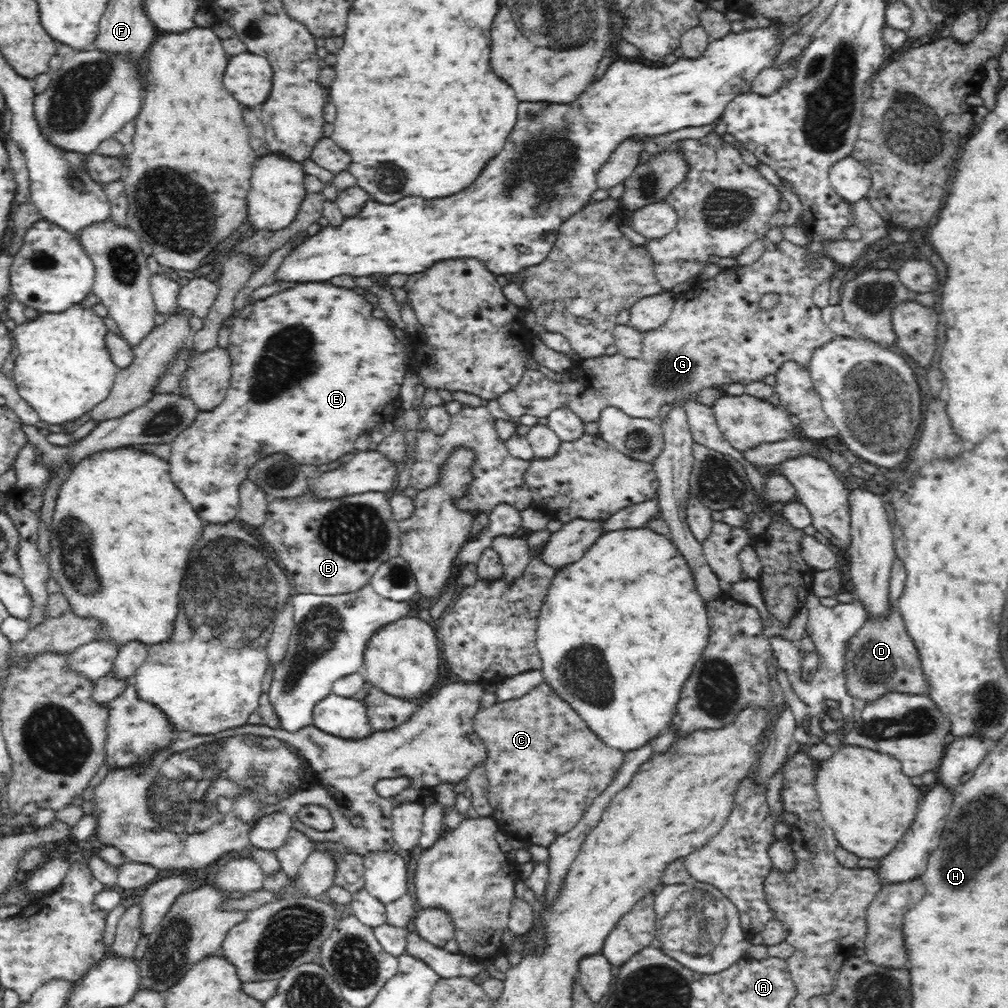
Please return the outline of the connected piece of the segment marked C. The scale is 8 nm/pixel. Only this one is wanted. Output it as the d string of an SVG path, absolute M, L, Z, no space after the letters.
M546 682L538 684L525 696L478 709L473 716L473 727L487 748L484 765L489 782L487 799L491 817L498 822L504 834L547 849L558 836L567 834L578 824L586 808L608 788L624 762L625 752L600 740L583 718L560 700Z

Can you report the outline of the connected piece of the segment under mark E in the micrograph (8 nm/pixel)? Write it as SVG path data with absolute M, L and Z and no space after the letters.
M307 282L297 283L272 296L249 303L233 320L227 348L231 360L231 381L222 404L209 411L199 411L192 424L186 430L179 432L170 443L171 456L168 461L172 482L188 498L188 502L194 506L194 510L198 512L198 516L205 524L226 524L226 522L237 520L240 508L240 484L248 477L251 467L258 460L272 454L284 453L300 465L313 464L319 468L328 468L351 455L358 436L370 433L370 430L380 422L392 420L394 409L397 407L399 390L405 377L405 369L410 363L405 356L402 342L394 335L392 327L374 314L376 309L378 309L377 306L368 303L364 296L358 295L353 289L327 282Z

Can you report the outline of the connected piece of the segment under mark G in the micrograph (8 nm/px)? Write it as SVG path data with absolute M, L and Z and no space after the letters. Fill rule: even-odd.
M786 239L776 243L768 242L760 258L752 264L747 266L737 264L736 268L722 270L714 278L699 279L694 287L684 290L682 296L677 294L676 290L668 320L661 327L643 332L640 357L628 358L616 353L610 356L582 359L569 368L567 377L561 382L547 378L538 370L526 369L520 382L512 390L498 396L497 401L500 408L516 420L524 414L546 418L552 410L567 406L585 424L597 423L606 406L619 408L624 414L634 418L656 420L664 404L672 405L681 402L693 441L716 452L730 455L743 464L750 484L753 484L755 496L760 496L756 503L761 508L768 509L766 502L763 502L767 473L749 463L739 450L727 442L718 428L713 409L696 401L694 396L702 388L718 393L735 382L746 386L753 381L762 381L768 374L775 375L786 361L794 361L807 367L814 352L837 337L823 323L821 308L818 308L813 301L814 289L826 280L834 281L837 276L832 264L833 260L826 255L820 255L813 263L810 263L806 259L806 247L798 246ZM770 292L780 296L778 303L769 310L762 310L758 305L760 298Z

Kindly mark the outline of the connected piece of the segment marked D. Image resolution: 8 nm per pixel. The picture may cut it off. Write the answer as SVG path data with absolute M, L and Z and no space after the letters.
M895 610L878 620L868 619L846 643L846 691L853 698L867 702L890 692L927 695L930 685L924 676L921 660L913 640L907 633L902 616Z

